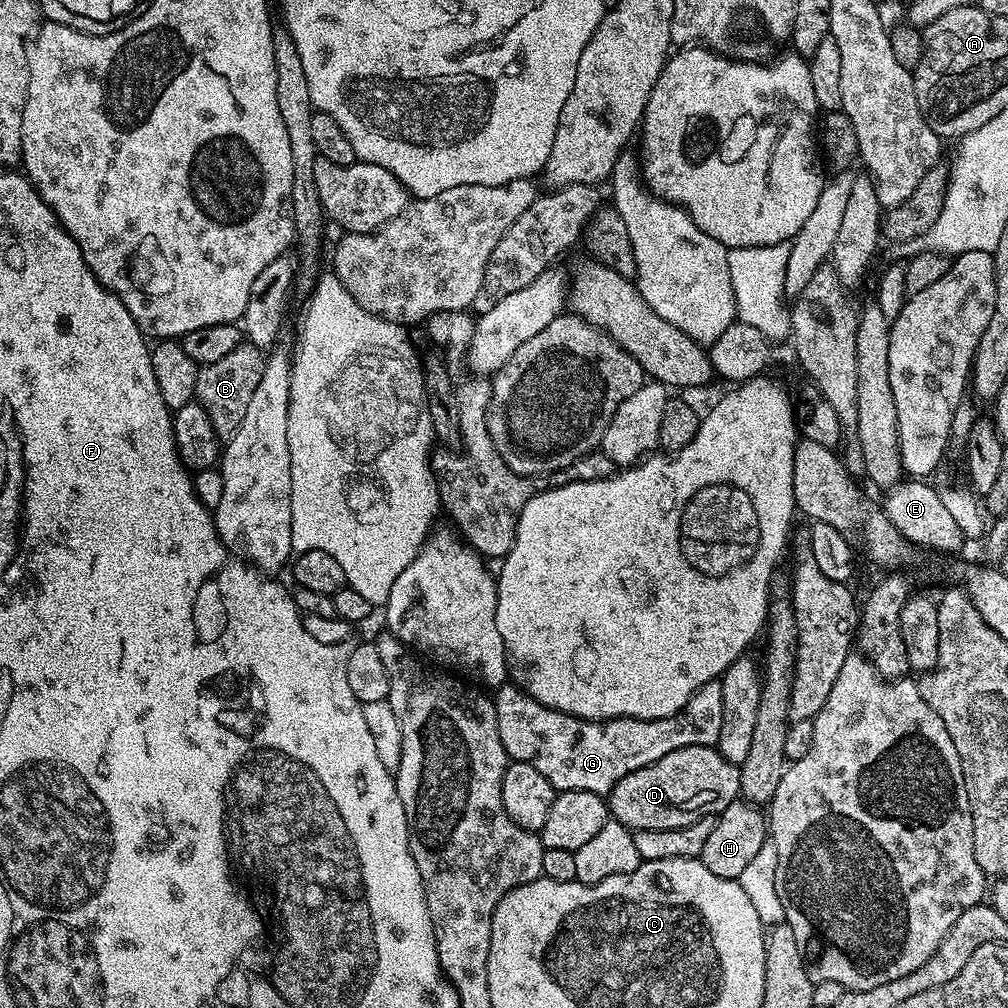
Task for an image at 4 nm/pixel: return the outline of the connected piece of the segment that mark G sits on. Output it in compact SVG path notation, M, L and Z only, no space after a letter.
M712 680L706 686L699 688L684 707L684 711L657 720L639 720L629 716L614 716L607 720L584 720L580 716L571 716L540 704L533 696L529 696L523 687L512 682L499 685L495 692L498 734L502 738L502 746L513 761L521 760L534 766L534 770L538 770L542 778L546 778L554 785L557 793L607 794L618 781L626 778L626 774L642 766L650 766L650 762L658 762L658 758L666 758L670 750L686 746L716 746L719 745L722 734L722 686L719 680Z

